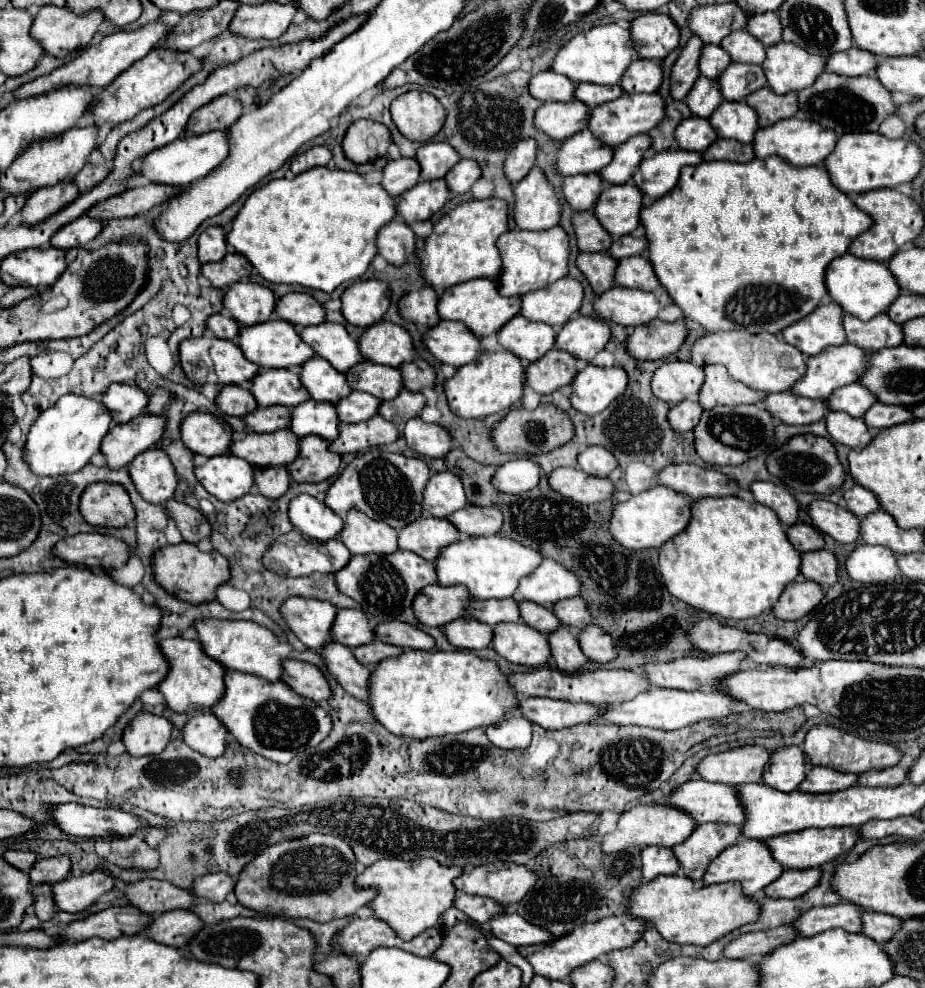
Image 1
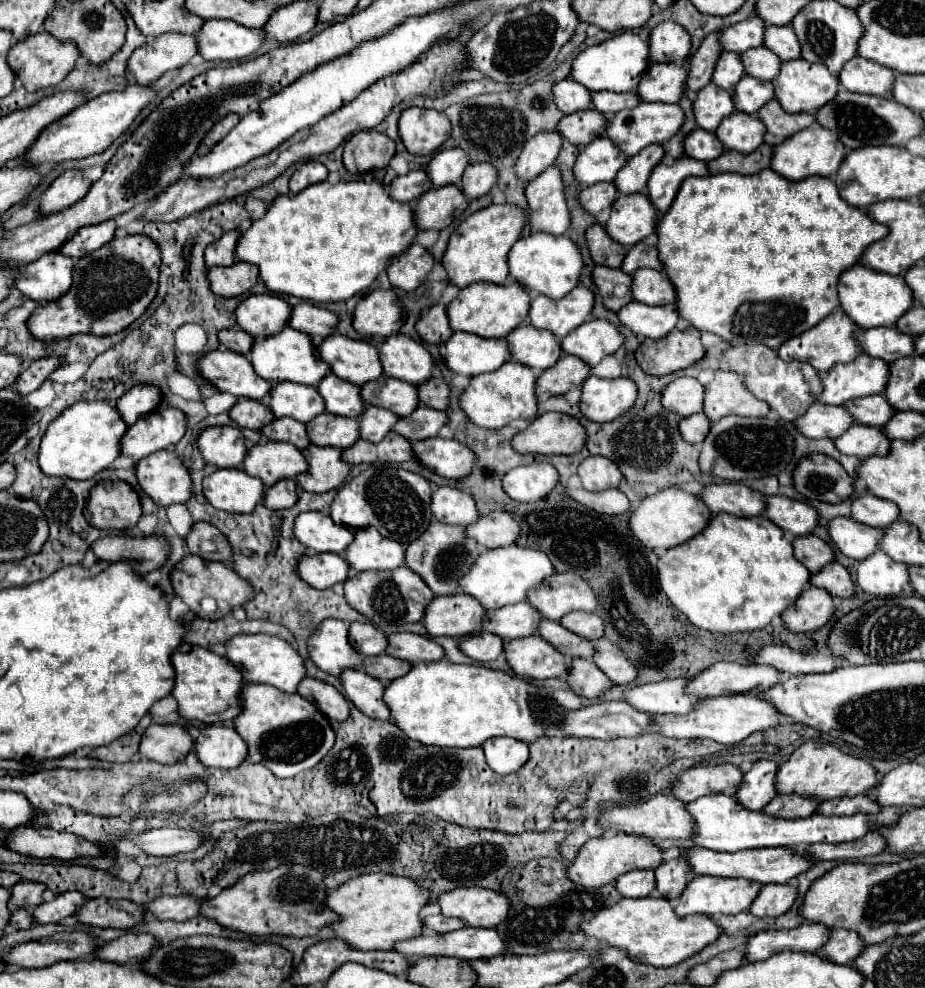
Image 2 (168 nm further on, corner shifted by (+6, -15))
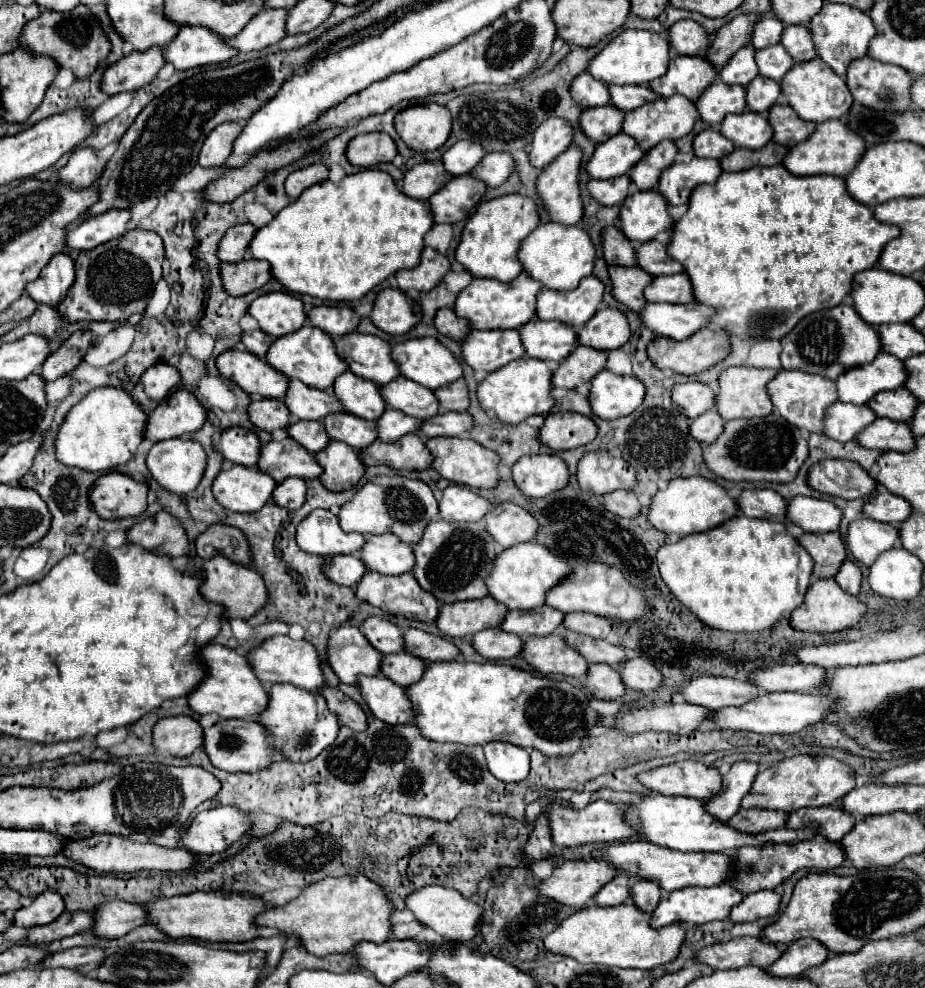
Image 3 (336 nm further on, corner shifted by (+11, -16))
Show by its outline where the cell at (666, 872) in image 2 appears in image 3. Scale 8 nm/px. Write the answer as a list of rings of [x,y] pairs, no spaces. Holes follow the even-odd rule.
[[[638,880],[630,892],[634,906],[646,914],[652,914],[656,910],[656,904],[660,902],[660,894],[662,894],[660,886],[650,880]]]

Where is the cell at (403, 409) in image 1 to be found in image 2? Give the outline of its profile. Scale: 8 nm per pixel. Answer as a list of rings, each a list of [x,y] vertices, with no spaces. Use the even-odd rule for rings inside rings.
[[[419,405],[413,415],[401,417],[397,421],[397,427],[393,427],[395,433],[403,435],[409,441],[421,441],[435,437],[437,431],[447,423],[447,415],[437,409],[429,409],[425,405]]]

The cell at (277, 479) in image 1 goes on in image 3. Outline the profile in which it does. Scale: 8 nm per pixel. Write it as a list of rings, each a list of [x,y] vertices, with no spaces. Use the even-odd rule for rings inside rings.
[[[286,478],[274,488],[274,502],[288,510],[298,510],[306,500],[306,482],[302,478]]]

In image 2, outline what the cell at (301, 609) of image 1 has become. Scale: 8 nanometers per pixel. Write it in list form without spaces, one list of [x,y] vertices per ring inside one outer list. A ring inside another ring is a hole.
[[[325,619],[307,639],[307,649],[311,661],[325,673],[341,675],[347,667],[359,667],[361,655],[349,645],[345,621]]]

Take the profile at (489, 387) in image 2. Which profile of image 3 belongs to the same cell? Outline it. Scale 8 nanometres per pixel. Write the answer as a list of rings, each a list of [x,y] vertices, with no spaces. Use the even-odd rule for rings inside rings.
[[[520,358],[498,370],[494,370],[478,386],[478,400],[484,410],[494,410],[496,416],[506,424],[520,424],[532,414],[548,414],[554,408],[552,390],[552,370],[548,362],[538,358]]]

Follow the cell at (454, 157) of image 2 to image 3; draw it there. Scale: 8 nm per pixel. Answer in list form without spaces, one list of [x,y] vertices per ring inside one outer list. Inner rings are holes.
[[[460,140],[442,156],[442,162],[452,176],[462,176],[472,172],[472,168],[484,158],[484,154],[486,152],[484,148],[480,148],[480,144],[472,140]]]

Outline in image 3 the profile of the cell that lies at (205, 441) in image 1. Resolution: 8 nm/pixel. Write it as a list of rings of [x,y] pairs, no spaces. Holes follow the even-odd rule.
[[[228,428],[220,434],[216,450],[230,462],[242,466],[256,466],[260,456],[260,438],[250,428]]]

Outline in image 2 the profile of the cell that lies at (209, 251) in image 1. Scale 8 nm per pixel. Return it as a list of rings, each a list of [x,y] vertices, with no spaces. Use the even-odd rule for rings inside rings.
[[[229,231],[221,239],[213,241],[205,249],[205,265],[207,265],[207,269],[211,269],[211,267],[225,267],[225,265],[235,263],[233,249],[235,249],[237,239],[239,239],[237,231]]]

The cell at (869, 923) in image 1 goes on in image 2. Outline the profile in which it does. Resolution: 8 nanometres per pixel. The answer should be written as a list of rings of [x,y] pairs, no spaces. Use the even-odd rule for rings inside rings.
[[[833,929],[831,939],[825,947],[821,947],[821,955],[831,959],[833,963],[839,965],[853,965],[857,955],[867,949],[867,943],[861,939],[861,935],[855,935],[855,931],[845,931],[845,929]]]

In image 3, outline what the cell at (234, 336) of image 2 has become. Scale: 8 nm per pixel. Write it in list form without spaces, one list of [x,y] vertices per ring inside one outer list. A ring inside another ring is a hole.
[[[254,330],[254,332],[244,332],[242,334],[242,344],[246,346],[248,352],[256,354],[258,358],[264,358],[266,356],[266,352],[268,352],[268,348],[270,348],[272,342],[274,342],[272,336],[268,336],[262,330]]]

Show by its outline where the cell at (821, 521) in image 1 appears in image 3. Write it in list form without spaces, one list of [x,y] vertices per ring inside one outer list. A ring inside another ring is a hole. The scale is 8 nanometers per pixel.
[[[858,518],[850,524],[848,530],[848,548],[856,560],[862,564],[872,564],[882,552],[898,544],[898,528],[878,520]]]

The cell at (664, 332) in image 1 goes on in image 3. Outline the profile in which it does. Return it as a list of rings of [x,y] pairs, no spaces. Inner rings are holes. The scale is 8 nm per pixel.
[[[702,328],[688,340],[672,340],[668,336],[662,336],[662,338],[656,338],[648,346],[648,356],[658,368],[662,368],[662,370],[668,368],[668,370],[674,370],[684,376],[696,376],[702,370],[712,368],[718,362],[722,362],[728,354],[730,354],[730,336],[724,330],[710,330],[710,328]]]

